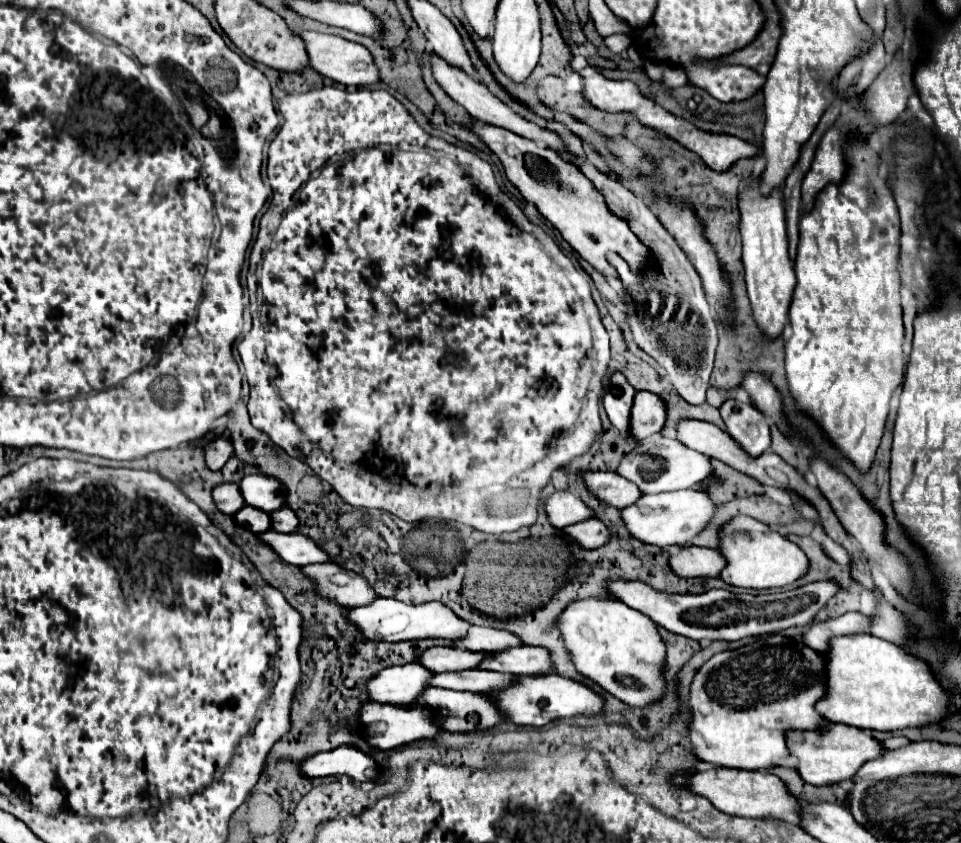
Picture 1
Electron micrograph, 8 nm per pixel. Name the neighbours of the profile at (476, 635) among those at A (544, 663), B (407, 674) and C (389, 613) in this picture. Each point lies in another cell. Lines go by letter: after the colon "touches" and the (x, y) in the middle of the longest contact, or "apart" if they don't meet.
A: touches (504, 648)
B: apart
C: touches (462, 635)

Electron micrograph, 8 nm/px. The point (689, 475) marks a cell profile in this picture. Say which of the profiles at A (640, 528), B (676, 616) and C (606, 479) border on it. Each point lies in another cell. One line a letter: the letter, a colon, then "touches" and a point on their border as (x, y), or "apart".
A: touches (669, 491)
B: apart
C: touches (629, 481)

